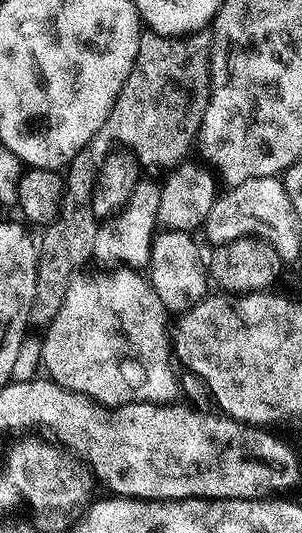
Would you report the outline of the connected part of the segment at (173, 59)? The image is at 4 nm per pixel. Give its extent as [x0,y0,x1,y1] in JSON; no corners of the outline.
[28,29,212,329]

